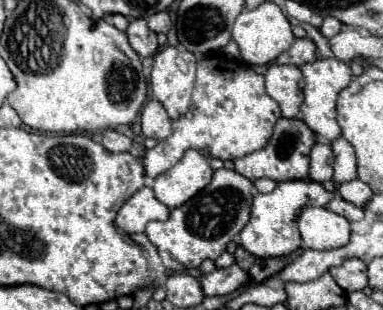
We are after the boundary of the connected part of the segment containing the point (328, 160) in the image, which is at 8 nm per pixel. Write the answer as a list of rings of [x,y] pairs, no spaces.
[[[315,141],[309,153],[309,179],[323,183],[333,177],[333,151],[329,145]]]

